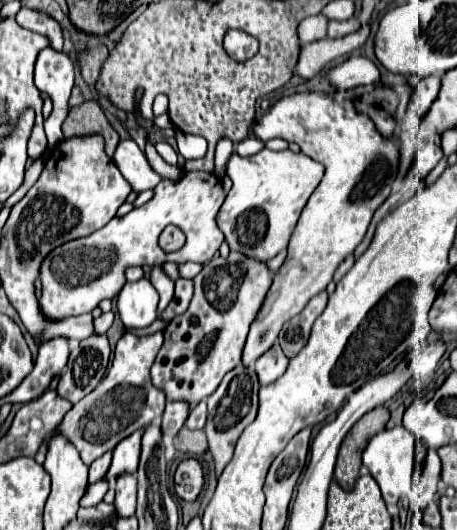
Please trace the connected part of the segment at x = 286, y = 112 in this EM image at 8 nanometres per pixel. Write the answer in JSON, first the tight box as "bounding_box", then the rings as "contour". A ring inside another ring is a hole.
{"bounding_box":[243,91,399,365],"contour":[[[307,91],[307,93],[293,93],[283,99],[279,99],[255,125],[253,133],[261,141],[269,141],[273,137],[285,139],[289,143],[297,143],[305,155],[325,165],[327,175],[311,195],[309,203],[305,205],[299,223],[295,227],[295,233],[287,247],[287,259],[279,267],[279,271],[273,277],[273,285],[269,287],[269,293],[259,309],[257,319],[251,325],[251,331],[247,335],[247,345],[243,349],[243,365],[255,363],[271,345],[277,341],[277,335],[291,317],[303,311],[307,301],[333,281],[333,273],[339,267],[339,263],[349,257],[355,247],[361,243],[367,225],[375,213],[375,209],[391,195],[391,187],[397,181],[399,175],[399,143],[397,137],[385,137],[379,133],[377,125],[371,121],[369,115],[359,113],[355,109],[355,103],[351,99],[333,99],[331,95],[323,91]]]}

